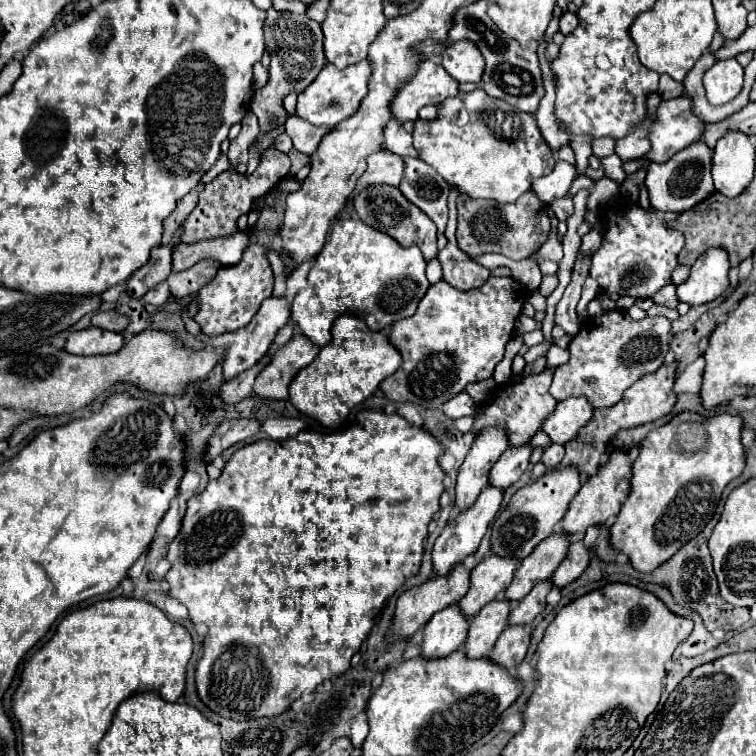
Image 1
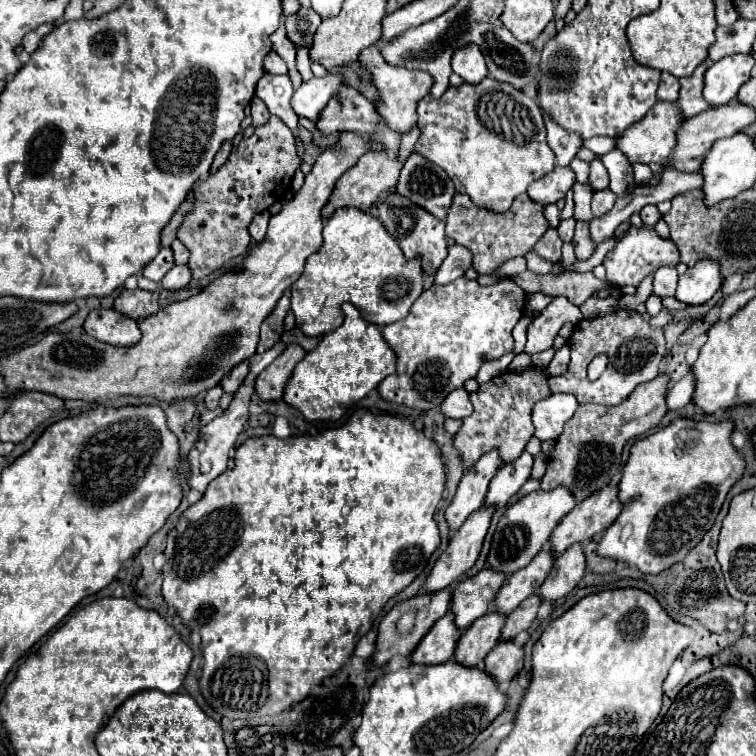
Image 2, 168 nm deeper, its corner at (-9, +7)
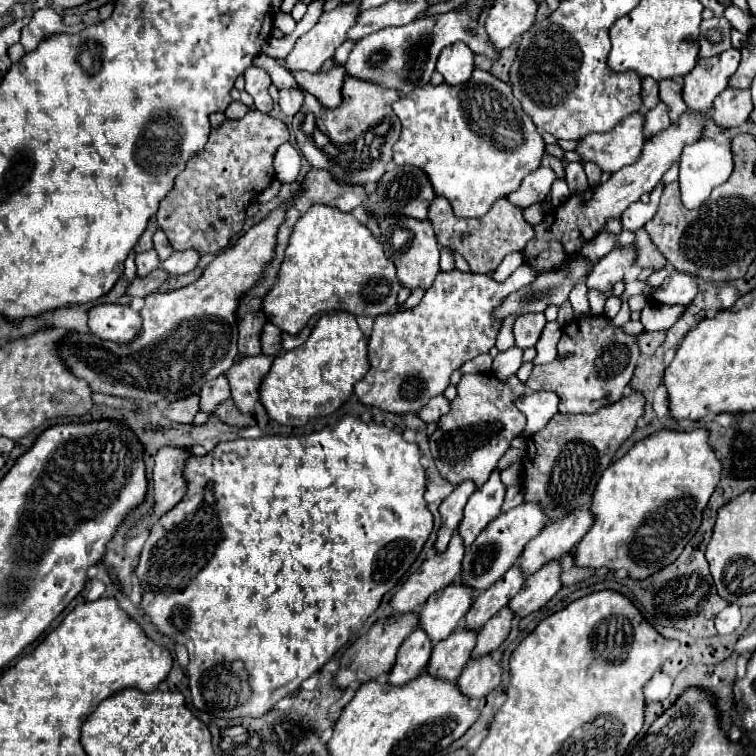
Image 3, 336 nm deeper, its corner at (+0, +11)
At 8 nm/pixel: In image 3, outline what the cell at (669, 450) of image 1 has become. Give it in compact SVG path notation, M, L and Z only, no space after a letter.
M697 428L691 432L677 430L659 430L643 440L639 440L623 458L615 460L601 476L591 510L595 514L595 524L585 534L575 550L575 562L579 566L601 568L607 566L611 570L625 568L631 578L643 580L653 572L669 566L679 558L685 544L693 538L697 528L701 526L703 510L709 502L711 492L721 480L721 460L715 450L709 446L709 430Z

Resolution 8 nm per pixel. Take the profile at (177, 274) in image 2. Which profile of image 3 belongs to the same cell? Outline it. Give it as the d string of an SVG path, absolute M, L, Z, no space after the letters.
M173 252L167 260L161 262L161 268L169 276L181 276L191 272L197 266L197 260L199 260L197 252Z

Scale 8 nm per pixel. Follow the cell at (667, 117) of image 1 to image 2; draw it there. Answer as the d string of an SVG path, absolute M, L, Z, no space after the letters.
M656 102L644 120L638 120L632 128L628 128L628 132L624 132L624 136L616 138L616 148L630 160L630 164L640 162L648 166L662 166L676 146L676 130L682 122L684 120L680 118L674 102Z

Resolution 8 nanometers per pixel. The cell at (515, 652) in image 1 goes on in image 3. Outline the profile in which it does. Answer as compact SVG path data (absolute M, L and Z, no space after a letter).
M487 654L479 658L471 658L467 666L463 668L463 674L457 680L457 686L463 694L467 694L471 700L477 700L481 696L487 696L493 688L501 684L501 666L499 662Z

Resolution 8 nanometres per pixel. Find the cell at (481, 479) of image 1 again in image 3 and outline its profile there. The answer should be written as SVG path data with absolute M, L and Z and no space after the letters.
M471 480L461 482L459 486L453 488L453 492L441 502L439 506L439 514L441 514L441 528L437 534L437 542L435 548L437 550L445 550L453 532L459 526L459 520L463 518L463 508L469 500L469 496L475 492L475 484L471 484Z

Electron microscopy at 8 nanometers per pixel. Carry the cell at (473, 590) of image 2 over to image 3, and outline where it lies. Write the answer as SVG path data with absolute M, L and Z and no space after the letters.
M449 584L447 588L441 588L421 608L419 628L423 628L433 644L437 644L461 624L473 604L473 596L475 590L465 584Z

